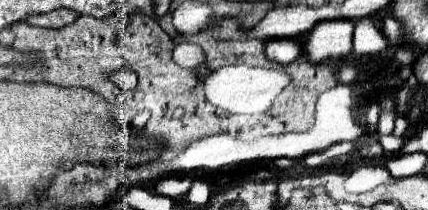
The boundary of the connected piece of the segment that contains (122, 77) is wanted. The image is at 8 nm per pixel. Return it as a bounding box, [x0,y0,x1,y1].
[107,68,137,90]

